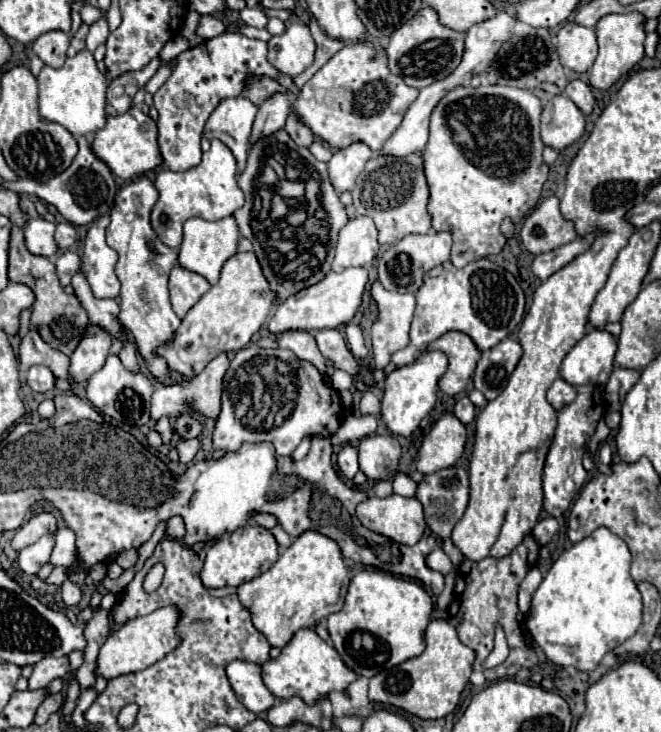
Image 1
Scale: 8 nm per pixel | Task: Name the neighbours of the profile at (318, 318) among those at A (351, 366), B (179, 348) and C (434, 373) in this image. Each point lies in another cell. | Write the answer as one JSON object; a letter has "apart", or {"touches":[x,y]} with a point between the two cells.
{"A":{"touches":[327,328]},"B":{"touches":[269,316]},"C":"apart"}

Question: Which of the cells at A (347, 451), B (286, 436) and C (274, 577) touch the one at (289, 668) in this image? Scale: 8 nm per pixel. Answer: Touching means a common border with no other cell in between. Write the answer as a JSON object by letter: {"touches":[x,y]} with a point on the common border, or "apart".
{"A":"apart","B":"apart","C":{"touches":[294,634]}}

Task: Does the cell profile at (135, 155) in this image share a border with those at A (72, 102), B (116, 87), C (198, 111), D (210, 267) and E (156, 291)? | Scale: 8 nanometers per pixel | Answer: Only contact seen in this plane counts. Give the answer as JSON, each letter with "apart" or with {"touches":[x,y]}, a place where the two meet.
{"A":{"touches":[103,127]},"B":{"touches":[126,110]},"C":{"touches":[157,143]},"D":"apart","E":{"touches":[137,176]}}

